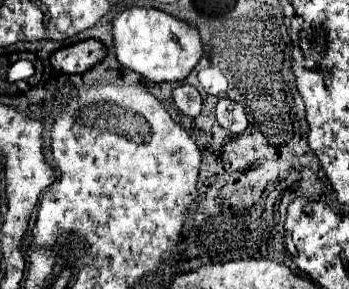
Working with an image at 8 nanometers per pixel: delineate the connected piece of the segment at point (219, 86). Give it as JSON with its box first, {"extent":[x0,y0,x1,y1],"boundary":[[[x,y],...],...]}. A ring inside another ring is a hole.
{"extent":[199,67,227,97],"boundary":[[[217,67],[201,69],[201,71],[199,71],[199,81],[201,81],[203,89],[205,89],[209,95],[223,97],[225,91],[227,91],[227,79],[225,79],[225,75],[223,75]]]}

